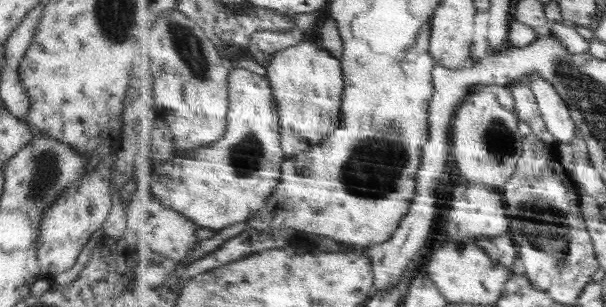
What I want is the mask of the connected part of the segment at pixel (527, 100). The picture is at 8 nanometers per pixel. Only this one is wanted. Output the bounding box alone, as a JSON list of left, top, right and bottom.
[512,81,557,143]

